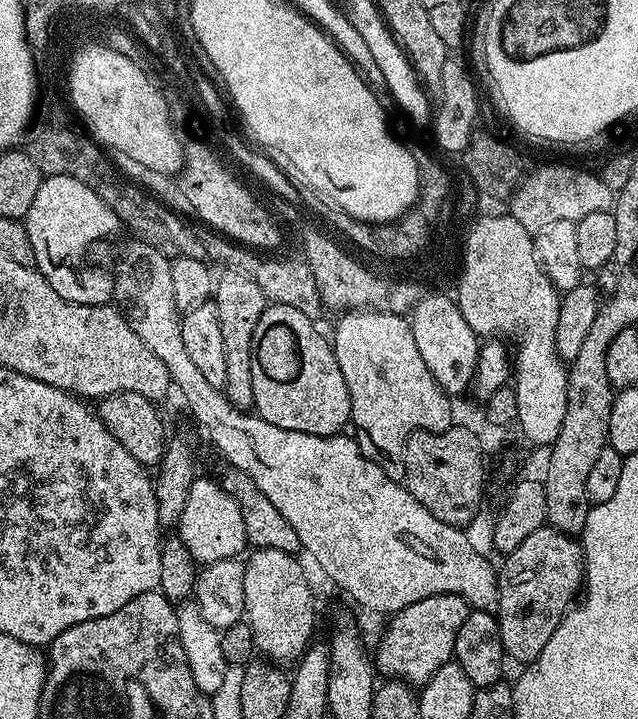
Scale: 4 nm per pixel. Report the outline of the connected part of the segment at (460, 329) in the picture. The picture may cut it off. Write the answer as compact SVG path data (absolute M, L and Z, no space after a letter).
M425 294L412 305L410 323L414 342L418 346L418 354L422 354L422 362L426 362L426 370L434 374L440 389L448 393L449 397L456 398L459 392L467 393L472 387L481 341L476 332L470 330L470 322L462 318L462 310L451 295L432 295Z

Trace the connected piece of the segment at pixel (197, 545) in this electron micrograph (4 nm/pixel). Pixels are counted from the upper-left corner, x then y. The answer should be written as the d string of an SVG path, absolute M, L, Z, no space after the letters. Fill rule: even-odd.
M198 478L190 486L190 498L186 498L186 510L182 510L178 535L193 556L197 565L203 566L219 560L235 560L243 548L249 547L246 525L238 502L227 492L219 479Z

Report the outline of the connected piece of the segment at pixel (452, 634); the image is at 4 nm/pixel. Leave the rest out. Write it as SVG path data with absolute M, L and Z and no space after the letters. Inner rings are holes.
M438 594L430 598L422 598L422 602L414 602L391 617L388 629L380 636L380 645L374 648L374 664L379 675L384 678L399 678L405 684L423 686L435 672L453 659L454 638L458 638L458 630L462 622L466 622L469 614L468 604L460 596L454 594Z

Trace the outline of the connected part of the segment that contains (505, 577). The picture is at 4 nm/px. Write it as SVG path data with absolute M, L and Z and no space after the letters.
M545 526L534 530L518 550L503 557L504 565L499 565L496 582L496 606L500 621L500 637L504 655L509 661L517 660L520 666L527 666L542 654L542 646L550 642L550 634L561 624L570 609L577 603L586 580L584 570L584 549L579 539L568 536L557 528Z

